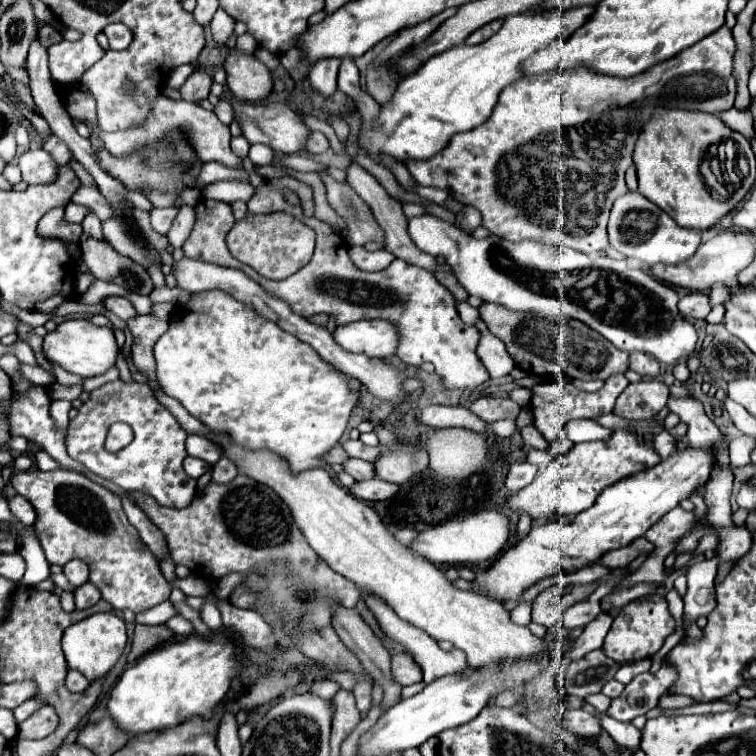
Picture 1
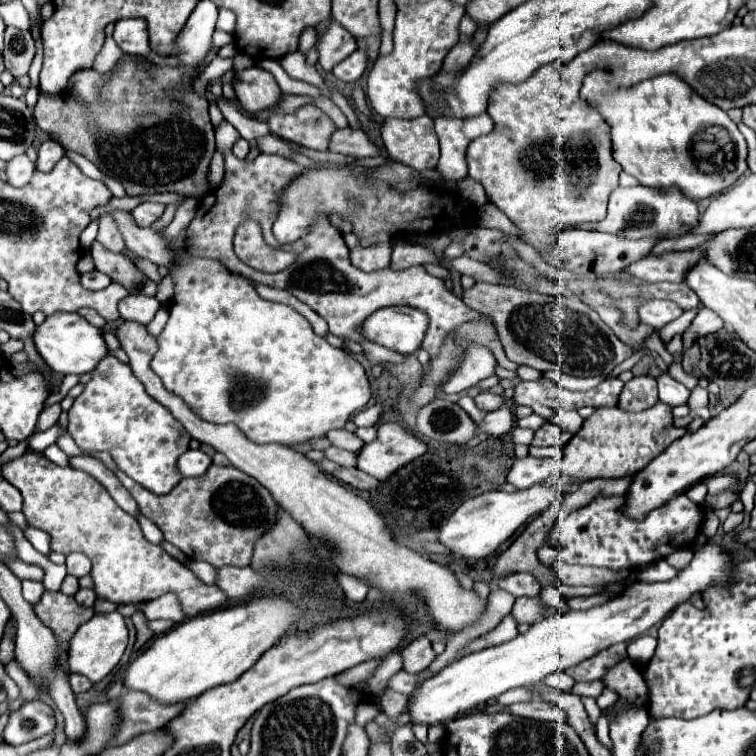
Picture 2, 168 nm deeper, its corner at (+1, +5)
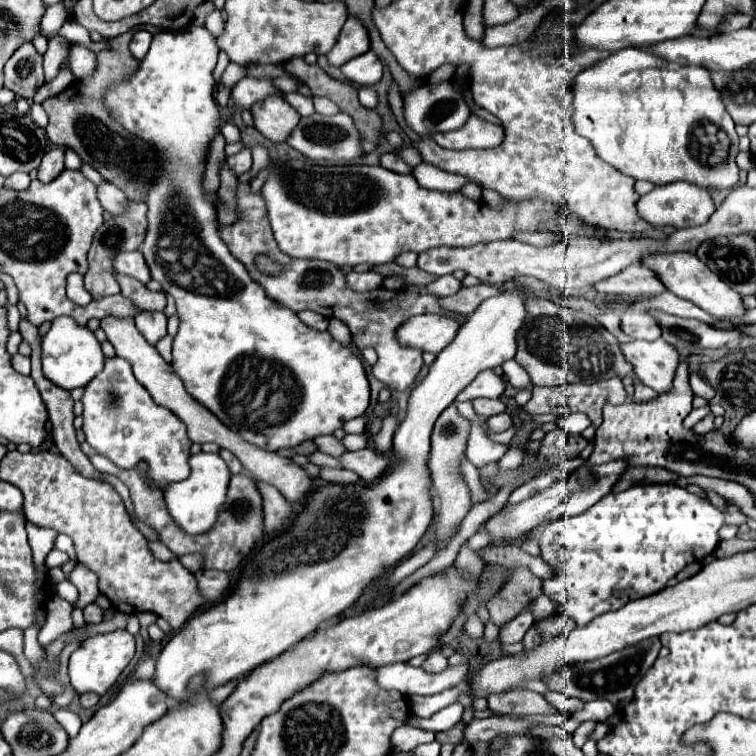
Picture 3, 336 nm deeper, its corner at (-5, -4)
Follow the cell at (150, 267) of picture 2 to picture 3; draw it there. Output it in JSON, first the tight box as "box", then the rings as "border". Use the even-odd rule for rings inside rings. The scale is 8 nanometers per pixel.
{"box":[115,251,151,283],"border":[[[141,251],[119,253],[115,257],[115,269],[117,269],[117,273],[129,275],[129,277],[141,281],[141,283],[149,283],[149,279],[151,279],[151,273],[147,269],[147,263],[145,263]]]}

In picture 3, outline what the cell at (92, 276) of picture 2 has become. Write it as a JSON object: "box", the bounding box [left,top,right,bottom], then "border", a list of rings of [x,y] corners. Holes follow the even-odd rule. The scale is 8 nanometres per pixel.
{"box":[85,201,147,299],"border":[[[129,201],[127,209],[117,215],[107,219],[93,237],[91,249],[89,249],[89,271],[85,273],[85,289],[93,295],[93,299],[101,299],[107,295],[117,295],[119,293],[119,283],[115,279],[115,269],[113,269],[113,255],[121,251],[135,251],[145,239],[147,231],[147,205],[145,203],[135,203]],[[115,249],[115,251],[113,251]]]}

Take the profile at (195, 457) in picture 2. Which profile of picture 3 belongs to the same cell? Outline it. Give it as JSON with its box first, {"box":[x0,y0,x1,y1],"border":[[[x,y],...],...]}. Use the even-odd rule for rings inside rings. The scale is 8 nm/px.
{"box":[165,451,231,535],"border":[[[201,451],[197,455],[191,455],[189,465],[191,465],[191,475],[185,481],[167,485],[165,503],[179,529],[183,529],[189,535],[201,535],[207,533],[215,525],[215,519],[219,517],[219,509],[227,499],[227,485],[231,479],[231,471],[217,453]]]}

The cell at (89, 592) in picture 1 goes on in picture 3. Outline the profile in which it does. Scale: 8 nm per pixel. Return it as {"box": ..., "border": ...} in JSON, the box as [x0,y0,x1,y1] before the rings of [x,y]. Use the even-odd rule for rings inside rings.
{"box":[83,603,103,623],"border":[[[95,603],[87,605],[83,613],[85,613],[85,621],[87,623],[101,623],[103,621],[103,609],[99,605],[95,605]]]}

